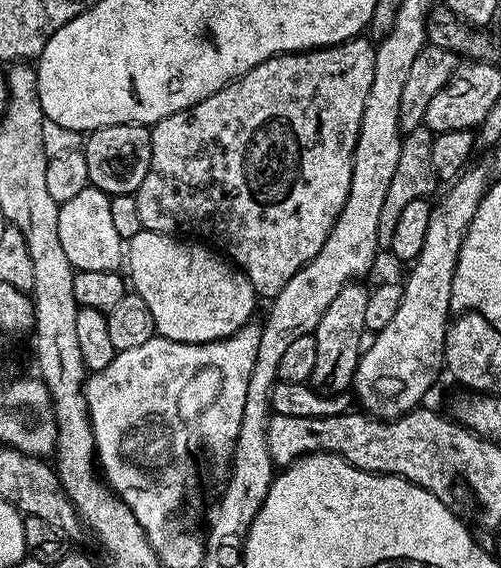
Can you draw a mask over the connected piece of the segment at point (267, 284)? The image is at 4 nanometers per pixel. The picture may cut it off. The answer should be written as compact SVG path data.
M359 35L339 45L329 45L326 49L305 49L302 53L281 53L272 59L264 59L252 71L248 71L235 81L230 81L216 95L208 95L200 103L188 107L184 111L176 111L164 119L160 119L150 129L152 143L152 159L148 167L148 175L144 175L144 183L140 183L138 192L133 194L136 208L140 210L140 223L143 229L185 235L190 239L201 239L209 243L215 250L221 251L242 274L249 279L259 298L272 299L320 251L324 239L328 237L335 219L348 197L348 187L352 183L352 159L356 139L360 131L360 119L364 115L364 103L368 103L368 91L372 87L372 75L376 71L375 42Z

